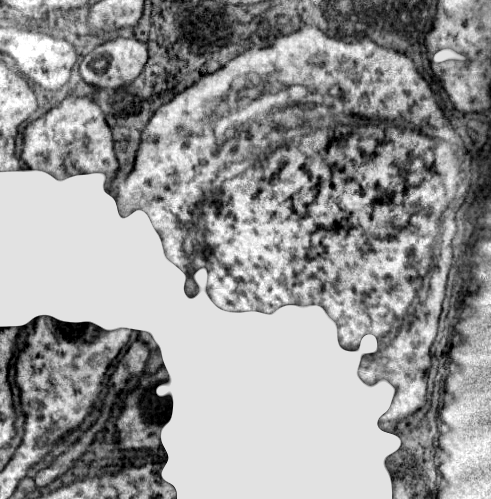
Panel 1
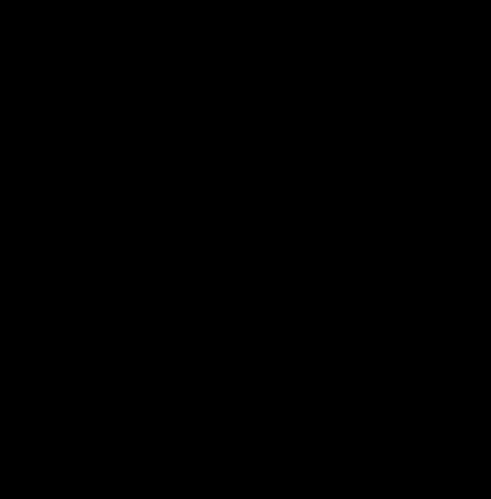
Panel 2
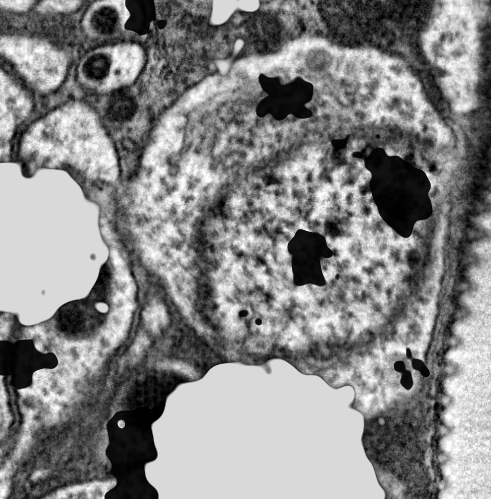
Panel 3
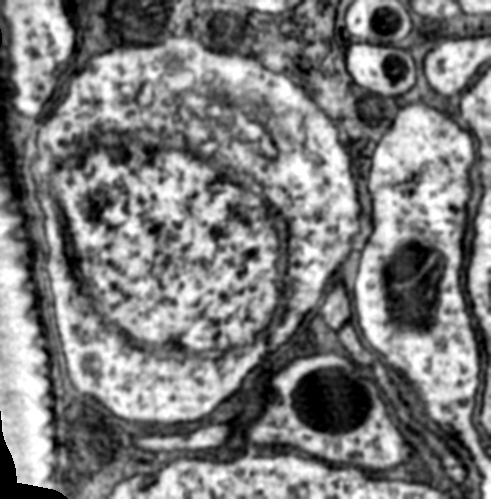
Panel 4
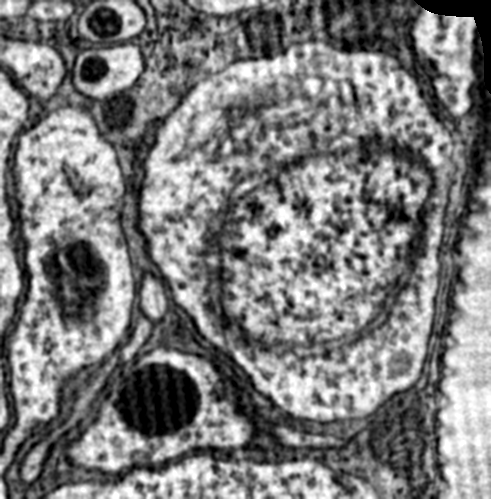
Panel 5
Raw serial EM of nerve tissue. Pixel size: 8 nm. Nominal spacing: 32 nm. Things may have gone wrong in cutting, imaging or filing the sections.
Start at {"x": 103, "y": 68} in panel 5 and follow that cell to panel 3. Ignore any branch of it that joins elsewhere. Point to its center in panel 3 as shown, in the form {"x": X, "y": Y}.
{"x": 107, "y": 68}

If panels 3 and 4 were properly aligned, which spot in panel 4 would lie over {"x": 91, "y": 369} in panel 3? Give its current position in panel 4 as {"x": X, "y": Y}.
{"x": 399, "y": 369}

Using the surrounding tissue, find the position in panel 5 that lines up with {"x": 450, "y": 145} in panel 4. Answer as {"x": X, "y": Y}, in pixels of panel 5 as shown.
{"x": 40, "y": 145}

